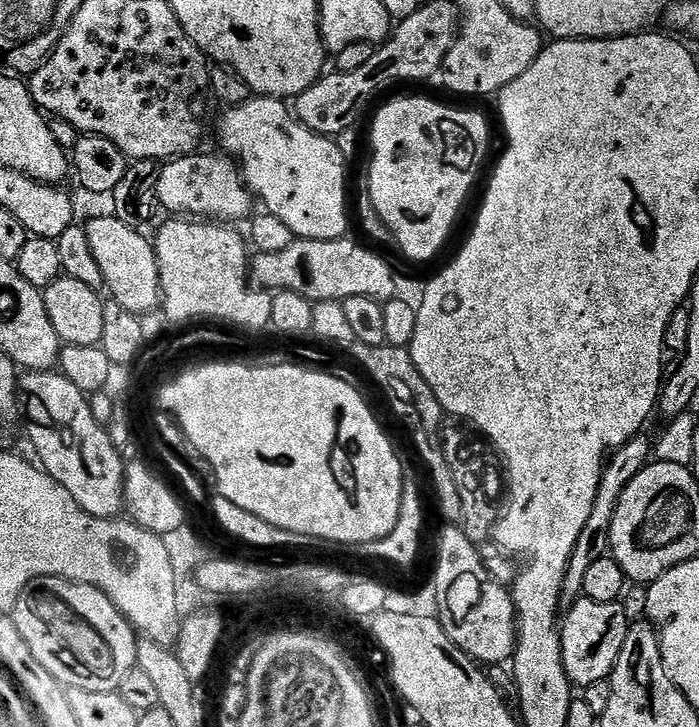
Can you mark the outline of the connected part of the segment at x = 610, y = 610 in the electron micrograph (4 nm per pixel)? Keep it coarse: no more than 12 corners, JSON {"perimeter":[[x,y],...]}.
{"perimeter":[[580,598],[559,625],[568,680],[611,677],[630,621],[620,602]]}

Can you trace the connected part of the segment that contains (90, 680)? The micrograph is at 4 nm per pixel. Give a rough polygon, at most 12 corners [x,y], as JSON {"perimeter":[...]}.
{"perimeter":[[39,576],[10,615],[65,689],[114,692],[137,630],[102,590]]}

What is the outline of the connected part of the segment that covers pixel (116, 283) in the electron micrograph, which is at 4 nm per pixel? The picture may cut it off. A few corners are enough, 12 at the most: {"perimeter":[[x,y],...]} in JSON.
{"perimeter":[[114,214],[86,224],[111,299],[161,307],[156,250]]}

